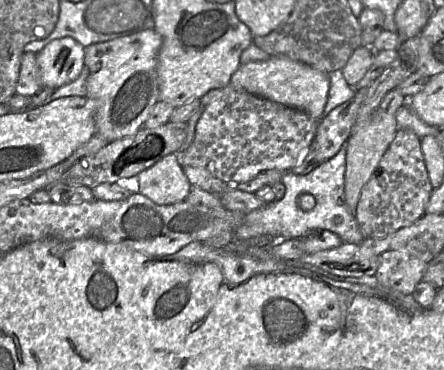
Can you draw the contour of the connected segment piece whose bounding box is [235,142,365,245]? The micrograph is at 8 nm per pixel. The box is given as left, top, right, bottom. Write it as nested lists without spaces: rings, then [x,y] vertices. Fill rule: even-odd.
[[[346,142],[335,156],[318,164],[306,175],[297,175],[292,171],[282,172],[284,197],[279,201],[263,203],[261,208],[242,217],[242,224],[236,231],[235,239],[247,240],[264,235],[296,239],[313,231],[328,230],[337,234],[343,243],[360,245],[365,237],[359,228],[355,213],[345,201],[345,170]],[[303,194],[310,194],[316,200],[316,205],[311,211],[303,211],[298,206],[297,200]]]

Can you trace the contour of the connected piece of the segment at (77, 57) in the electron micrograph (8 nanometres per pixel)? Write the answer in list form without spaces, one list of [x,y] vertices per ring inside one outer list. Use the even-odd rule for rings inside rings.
[[[71,37],[55,39],[36,53],[43,88],[58,89],[74,81],[84,67],[85,48]]]

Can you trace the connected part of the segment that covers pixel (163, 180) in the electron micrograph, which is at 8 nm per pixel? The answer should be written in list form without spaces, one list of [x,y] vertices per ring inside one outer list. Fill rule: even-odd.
[[[169,154],[137,175],[139,192],[157,205],[171,205],[187,199],[191,184],[175,154]]]

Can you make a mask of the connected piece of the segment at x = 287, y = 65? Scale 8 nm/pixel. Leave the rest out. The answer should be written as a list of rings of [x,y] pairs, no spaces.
[[[271,56],[266,61],[252,61],[241,65],[231,76],[229,84],[235,89],[301,110],[315,120],[324,117],[330,85],[327,73],[284,56]]]

